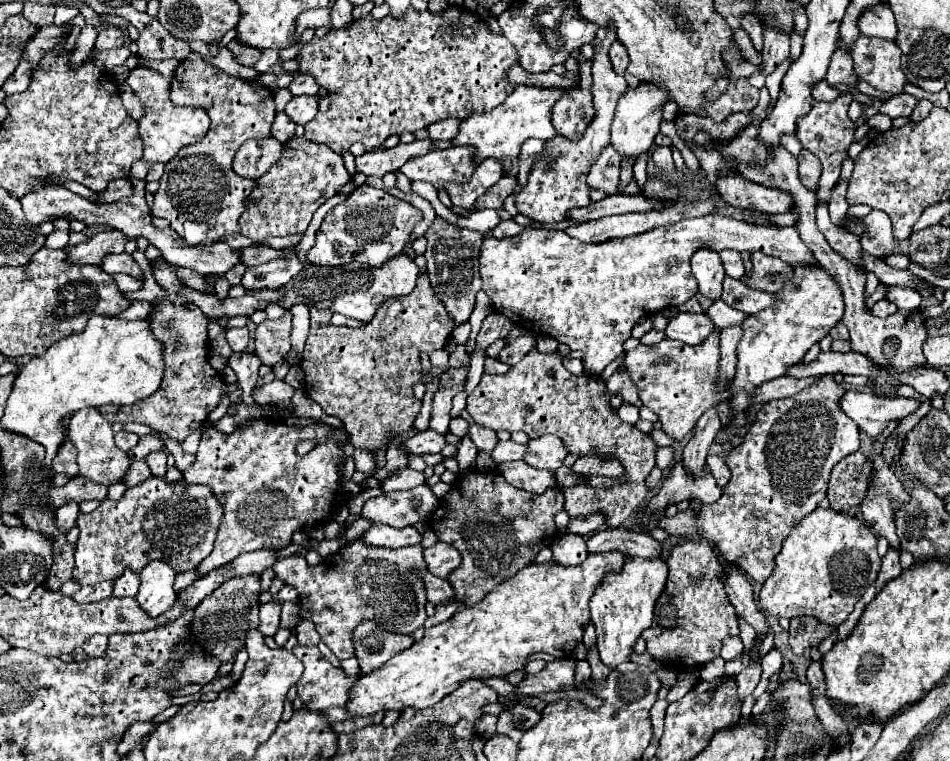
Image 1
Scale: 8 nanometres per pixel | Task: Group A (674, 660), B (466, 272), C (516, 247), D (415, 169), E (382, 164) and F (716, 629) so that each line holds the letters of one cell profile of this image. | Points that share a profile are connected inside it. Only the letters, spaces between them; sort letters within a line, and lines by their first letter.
A F
B
C
D
E

